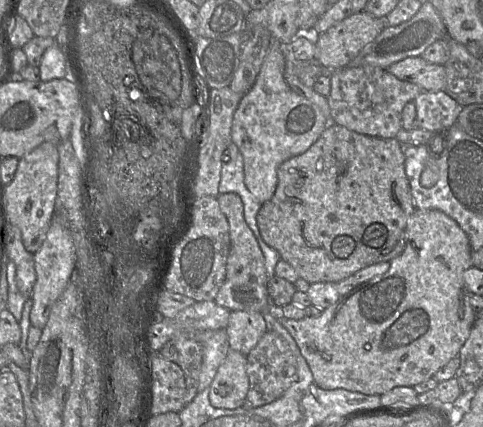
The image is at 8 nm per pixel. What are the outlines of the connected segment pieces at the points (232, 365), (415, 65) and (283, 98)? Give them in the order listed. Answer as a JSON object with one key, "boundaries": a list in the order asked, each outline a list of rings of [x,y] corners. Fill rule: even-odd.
{"boundaries":[[[[230,349],[209,387],[209,400],[213,407],[236,409],[244,405],[249,390],[246,368],[246,356]]],[[[421,56],[407,57],[387,68],[400,80],[417,84],[423,91],[444,90],[446,85],[446,69],[442,64],[426,61]]],[[[272,37],[253,86],[242,96],[234,112],[231,127],[232,142],[243,156],[244,184],[260,203],[270,200],[275,192],[278,166],[285,160],[304,153],[330,124],[330,119],[324,116],[317,105],[296,94],[287,85],[284,78],[286,60],[282,46],[283,44]]]]}

